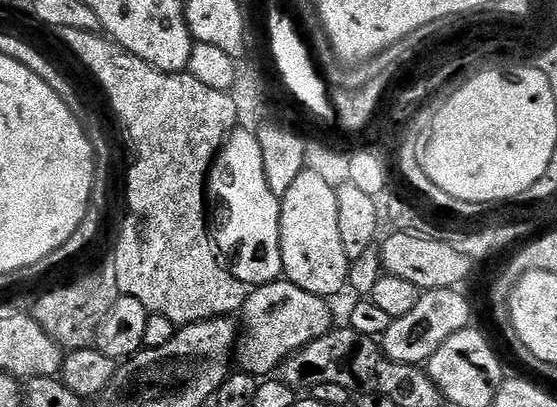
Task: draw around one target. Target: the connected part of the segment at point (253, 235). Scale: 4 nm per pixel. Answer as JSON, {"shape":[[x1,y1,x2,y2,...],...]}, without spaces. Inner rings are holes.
{"shape":[[235,128,224,141,212,170,208,172,207,196,216,204,214,209,214,241,219,252,226,258,227,268,242,283,249,287,257,285,269,285,272,281,281,280,284,272,282,263,282,247,280,246,280,203,281,198,270,191,266,183,266,171,262,167,262,147,258,143,255,133]]}

